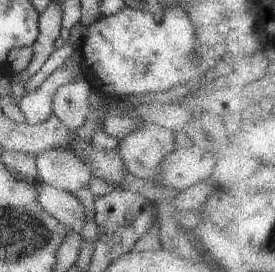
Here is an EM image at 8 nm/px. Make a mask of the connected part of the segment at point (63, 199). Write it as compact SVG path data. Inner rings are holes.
M35 181L37 200L43 210L69 230L79 232L85 224L85 208L75 194Z

